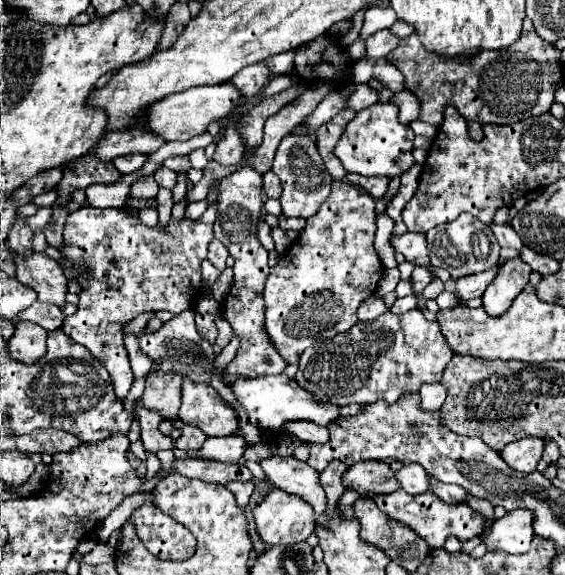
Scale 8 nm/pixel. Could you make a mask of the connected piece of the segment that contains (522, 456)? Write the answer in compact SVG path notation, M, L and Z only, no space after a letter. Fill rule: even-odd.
M520 439L514 441L510 445L506 445L500 455L502 459L514 469L514 471L522 471L522 473L532 473L536 471L538 461L542 459L544 453L544 441L542 439Z

